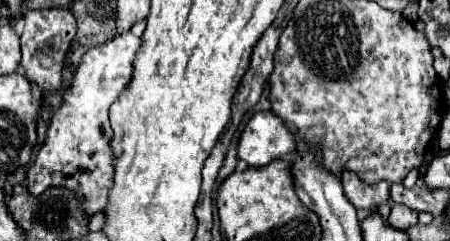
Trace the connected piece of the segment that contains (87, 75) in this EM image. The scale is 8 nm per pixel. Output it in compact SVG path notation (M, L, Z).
M132 32L114 36L114 40L90 48L72 80L72 86L64 94L60 110L54 114L46 134L46 142L38 152L34 166L28 170L26 186L32 194L42 194L50 186L64 186L84 198L88 214L102 212L112 190L114 158L112 158L112 128L108 110L116 98L126 90L132 70L134 56L140 50L140 36Z

